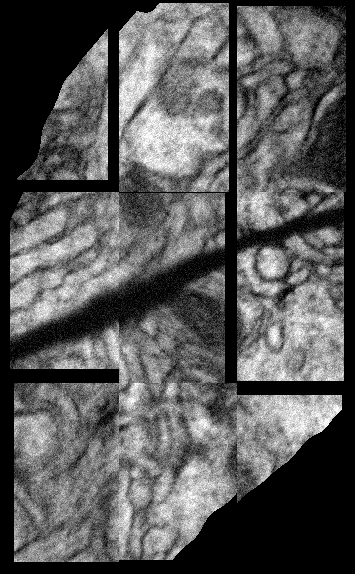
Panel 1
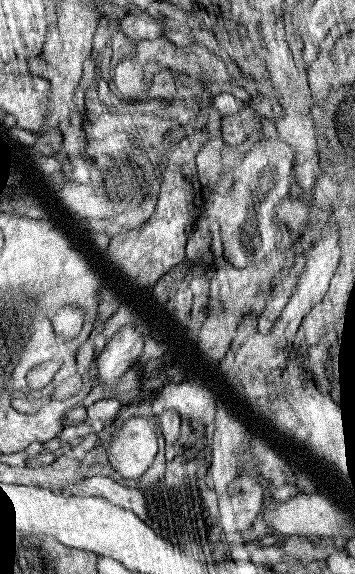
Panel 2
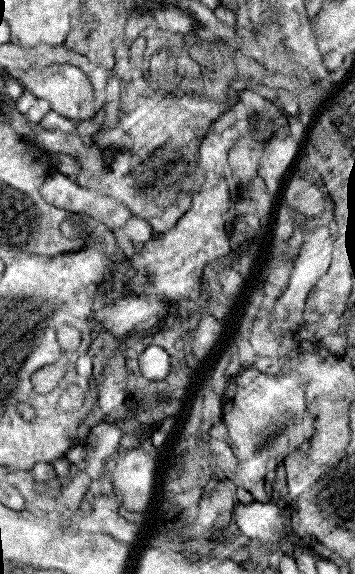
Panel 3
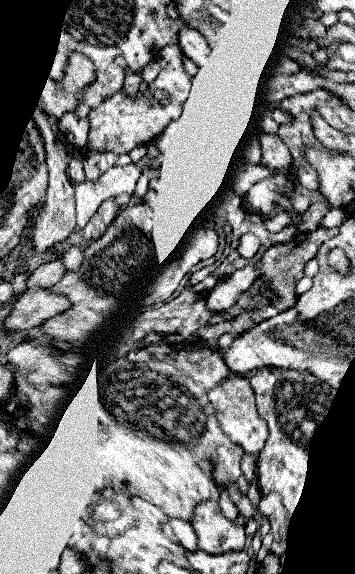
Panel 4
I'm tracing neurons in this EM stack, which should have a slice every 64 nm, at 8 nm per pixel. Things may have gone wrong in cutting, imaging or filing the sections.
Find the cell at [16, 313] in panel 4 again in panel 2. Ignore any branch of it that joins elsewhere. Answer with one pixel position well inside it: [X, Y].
[232, 291]

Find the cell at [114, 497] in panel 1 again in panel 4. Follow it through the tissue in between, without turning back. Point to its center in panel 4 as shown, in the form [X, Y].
[213, 531]

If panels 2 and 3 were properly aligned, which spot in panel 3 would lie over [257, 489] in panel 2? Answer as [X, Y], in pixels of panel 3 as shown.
[228, 492]

